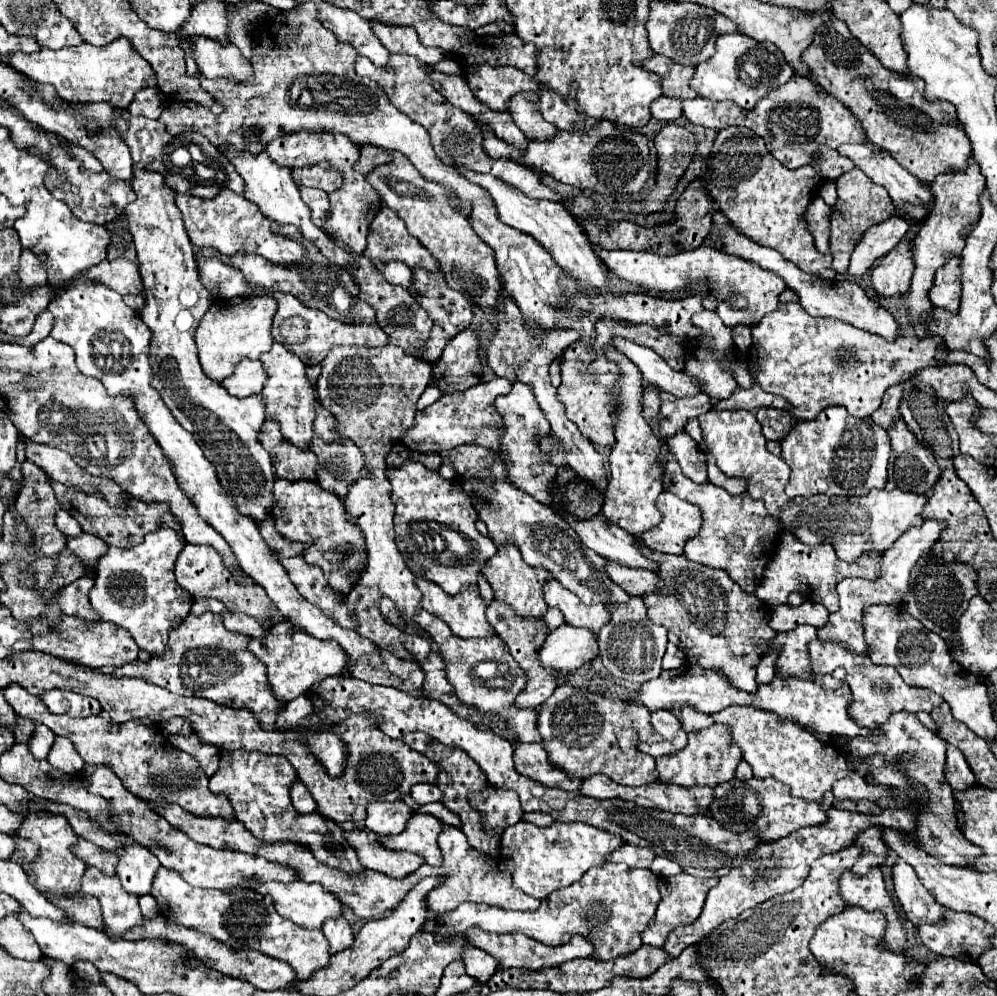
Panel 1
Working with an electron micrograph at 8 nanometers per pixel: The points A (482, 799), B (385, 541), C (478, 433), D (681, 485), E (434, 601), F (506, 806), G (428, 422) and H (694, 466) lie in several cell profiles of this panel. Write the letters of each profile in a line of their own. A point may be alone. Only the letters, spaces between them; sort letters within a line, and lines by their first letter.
A F
B
C G
D
E
H

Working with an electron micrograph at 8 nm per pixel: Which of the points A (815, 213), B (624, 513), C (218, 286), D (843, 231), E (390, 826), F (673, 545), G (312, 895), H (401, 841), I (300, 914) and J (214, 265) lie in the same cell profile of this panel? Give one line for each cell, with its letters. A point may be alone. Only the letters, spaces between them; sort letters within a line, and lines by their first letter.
A
B
C J
D
E
F
G I
H

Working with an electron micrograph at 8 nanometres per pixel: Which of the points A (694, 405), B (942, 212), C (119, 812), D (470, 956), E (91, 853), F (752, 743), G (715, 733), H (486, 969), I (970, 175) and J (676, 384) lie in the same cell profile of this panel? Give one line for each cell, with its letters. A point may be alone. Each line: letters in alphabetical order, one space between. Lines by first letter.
A
B I
C
D H
E
F
G
J

